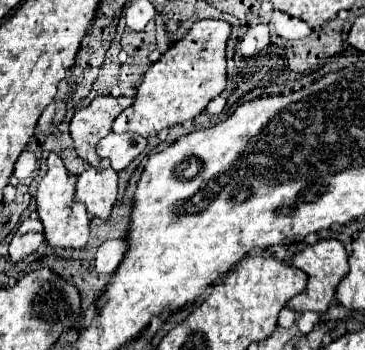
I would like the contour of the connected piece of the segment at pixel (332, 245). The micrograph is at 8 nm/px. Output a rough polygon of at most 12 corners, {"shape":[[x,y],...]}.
{"shape":[[321,239],[291,261],[307,287],[293,311],[325,313],[349,273],[341,241]]}

